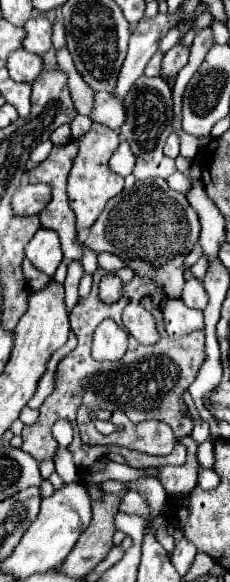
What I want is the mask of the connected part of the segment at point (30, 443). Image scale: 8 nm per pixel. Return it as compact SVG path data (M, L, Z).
M97 269L93 273L93 289L85 299L79 299L71 313L71 327L75 329L75 335L79 339L77 347L59 363L57 369L57 387L55 391L43 401L39 407L41 415L33 425L23 427L23 445L21 449L27 451L37 461L45 457L53 457L57 449L57 441L51 435L51 429L55 421L67 419L75 427L75 413L79 405L87 407L99 407L99 409L111 409L111 411L123 411L133 423L143 423L149 419L157 419L167 423L175 437L191 435L193 431L193 419L183 403L183 391L195 381L203 361L205 361L205 335L203 333L191 333L189 337L183 337L181 341L171 341L163 329L163 315L159 309L147 301L147 297L141 299L141 305L155 317L157 329L161 339L153 345L137 343L135 337L129 335L129 349L125 357L117 363L101 363L91 357L91 341L93 341L93 329L99 325L99 281L107 275L103 269Z

